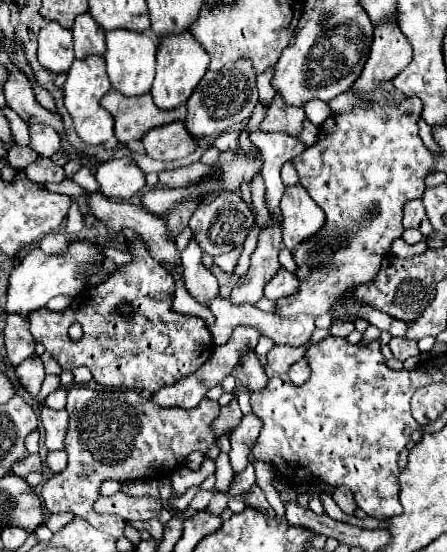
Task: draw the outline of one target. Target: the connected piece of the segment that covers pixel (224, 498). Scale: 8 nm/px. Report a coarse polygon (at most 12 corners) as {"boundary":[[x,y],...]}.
{"boundary":[[214,493],[204,509],[208,515],[222,515],[228,493]]}

